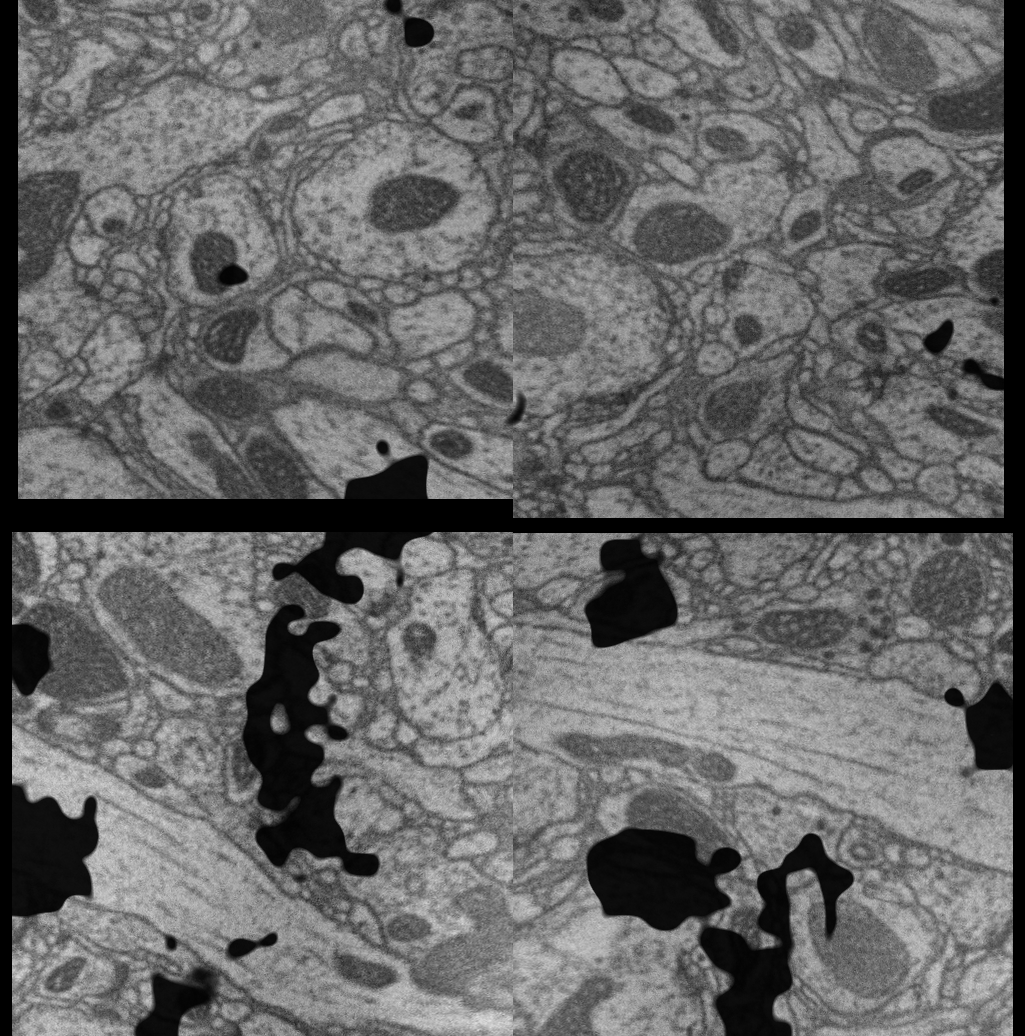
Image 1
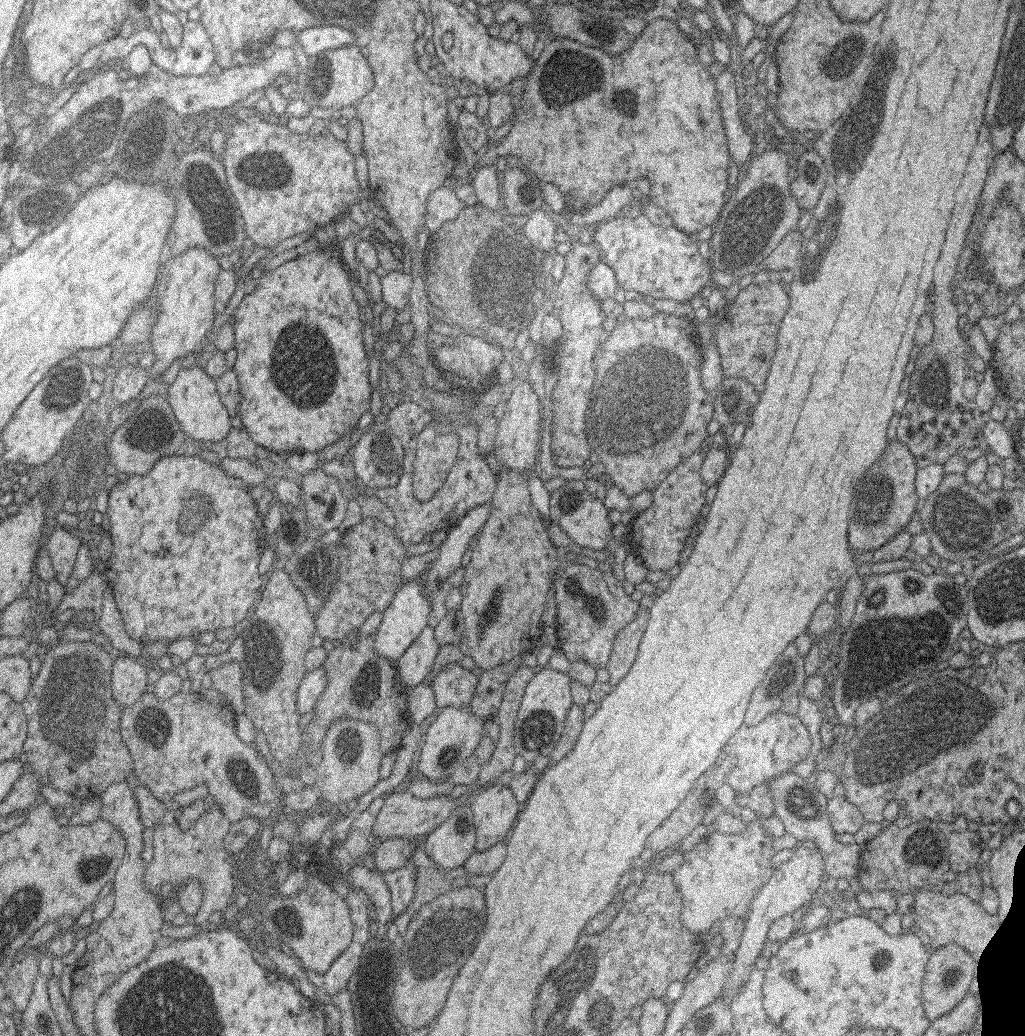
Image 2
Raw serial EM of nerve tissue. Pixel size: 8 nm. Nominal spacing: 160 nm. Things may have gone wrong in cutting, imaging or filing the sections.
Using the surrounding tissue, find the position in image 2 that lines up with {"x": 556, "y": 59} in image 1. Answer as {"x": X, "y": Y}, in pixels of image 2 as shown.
{"x": 439, "y": 577}

